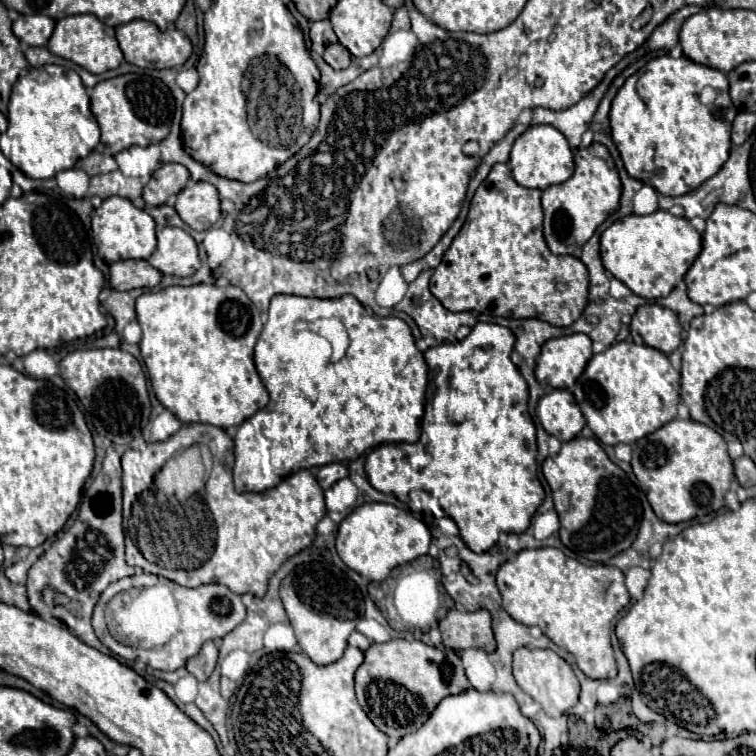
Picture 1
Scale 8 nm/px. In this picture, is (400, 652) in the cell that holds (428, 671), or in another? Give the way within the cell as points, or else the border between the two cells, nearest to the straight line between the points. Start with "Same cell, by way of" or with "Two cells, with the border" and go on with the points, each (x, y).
Same cell, by way of (416, 660)

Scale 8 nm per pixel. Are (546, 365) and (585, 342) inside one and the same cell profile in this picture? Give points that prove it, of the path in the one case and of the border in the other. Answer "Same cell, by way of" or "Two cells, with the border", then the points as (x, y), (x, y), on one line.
Same cell, by way of (567, 350)

